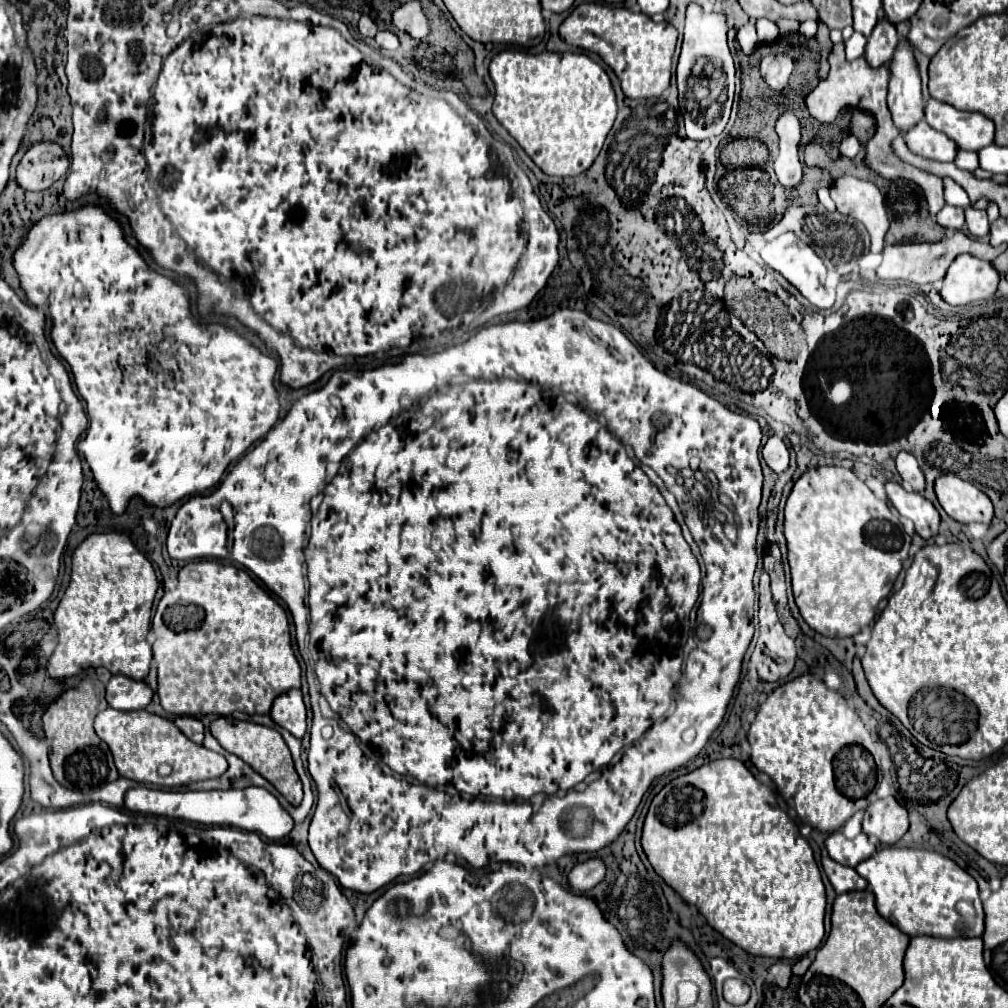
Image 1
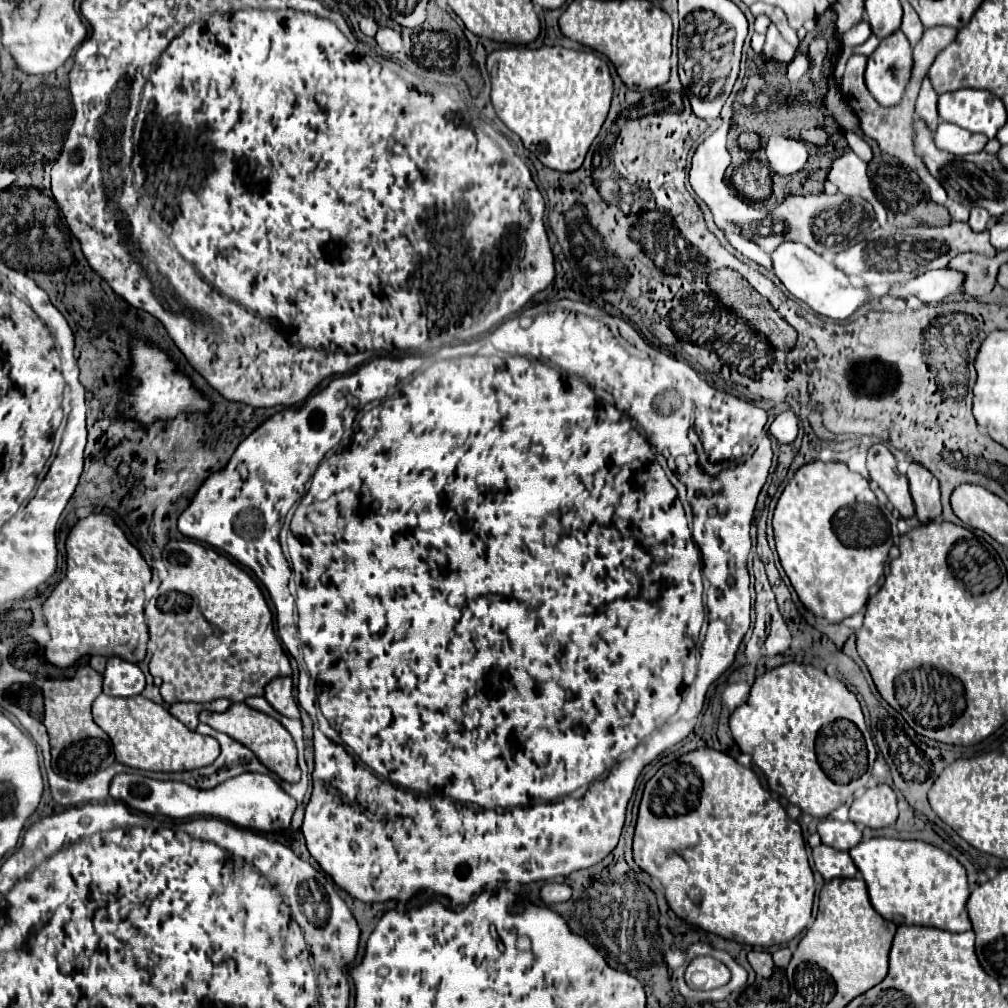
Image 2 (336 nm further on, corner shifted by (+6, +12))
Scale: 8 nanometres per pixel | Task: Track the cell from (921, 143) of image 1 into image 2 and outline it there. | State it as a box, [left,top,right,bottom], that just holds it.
[935,123,987,155]

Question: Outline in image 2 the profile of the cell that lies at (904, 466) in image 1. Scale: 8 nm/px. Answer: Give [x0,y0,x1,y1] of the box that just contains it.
[907,461,941,523]

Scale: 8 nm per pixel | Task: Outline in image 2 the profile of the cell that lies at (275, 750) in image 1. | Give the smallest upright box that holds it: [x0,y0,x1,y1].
[199,703,301,783]

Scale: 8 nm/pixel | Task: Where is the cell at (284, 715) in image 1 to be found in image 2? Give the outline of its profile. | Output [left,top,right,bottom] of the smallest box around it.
[265,677,299,719]

